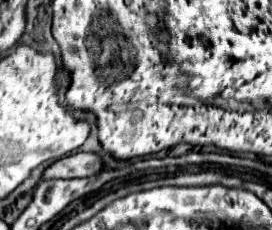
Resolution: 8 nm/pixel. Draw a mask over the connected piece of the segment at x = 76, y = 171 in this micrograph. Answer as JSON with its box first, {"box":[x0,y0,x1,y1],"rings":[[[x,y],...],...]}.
{"box":[42,153,104,179],"rings":[[[72,153],[64,159],[52,163],[42,179],[72,179],[72,177],[90,177],[104,169],[104,161],[98,153]]]}

